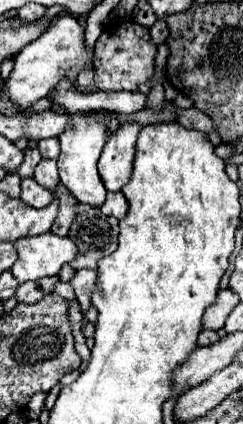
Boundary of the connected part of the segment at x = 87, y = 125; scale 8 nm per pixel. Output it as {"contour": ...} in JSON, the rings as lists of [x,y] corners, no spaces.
{"contour":[[[76,112],[70,118],[72,118],[72,126],[66,128],[58,136],[60,146],[62,146],[62,152],[58,156],[60,182],[76,196],[78,202],[100,206],[106,200],[106,188],[104,188],[104,184],[100,180],[100,174],[96,170],[96,162],[100,158],[102,146],[106,144],[106,138],[108,138],[108,128],[106,128],[104,116],[94,118],[92,112]]]}

